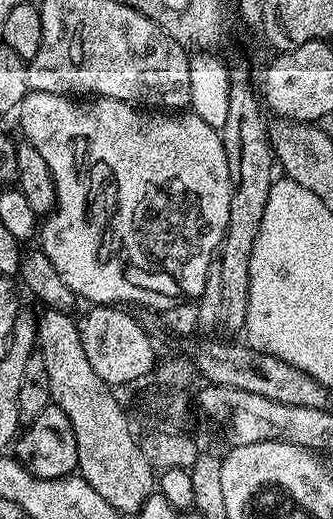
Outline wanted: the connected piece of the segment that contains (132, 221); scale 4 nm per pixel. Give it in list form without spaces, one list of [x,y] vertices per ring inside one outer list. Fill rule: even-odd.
[[[29,90],[18,107],[20,126],[24,129],[23,137],[38,148],[42,160],[50,168],[50,176],[56,189],[56,205],[51,214],[43,219],[38,230],[38,246],[45,256],[54,264],[58,276],[76,293],[77,299],[88,304],[101,306],[149,306],[152,310],[168,312],[177,304],[188,304],[198,300],[206,288],[206,272],[219,251],[227,230],[230,217],[230,175],[223,151],[221,131],[210,128],[206,120],[191,112],[149,112],[137,108],[131,102],[113,98],[89,97],[81,100],[76,96],[55,94],[45,90]]]

